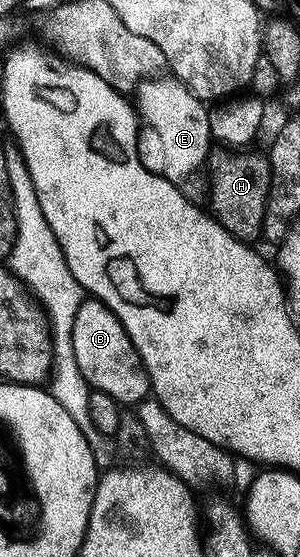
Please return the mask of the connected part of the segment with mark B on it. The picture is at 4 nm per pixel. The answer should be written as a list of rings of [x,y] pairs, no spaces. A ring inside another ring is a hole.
[[[89,296],[79,304],[73,325],[73,355],[79,372],[93,390],[107,392],[122,407],[133,408],[150,397],[149,373],[123,324],[99,299]]]

